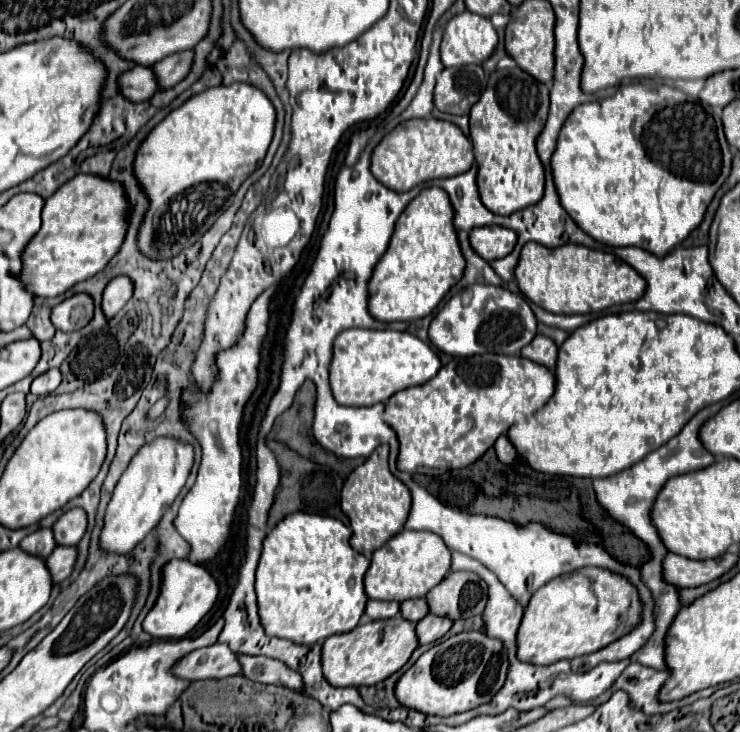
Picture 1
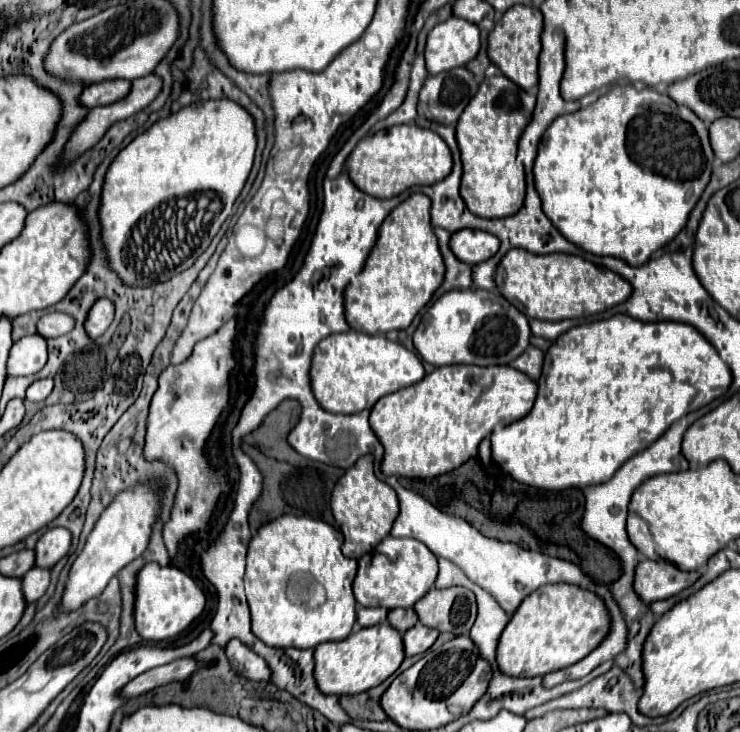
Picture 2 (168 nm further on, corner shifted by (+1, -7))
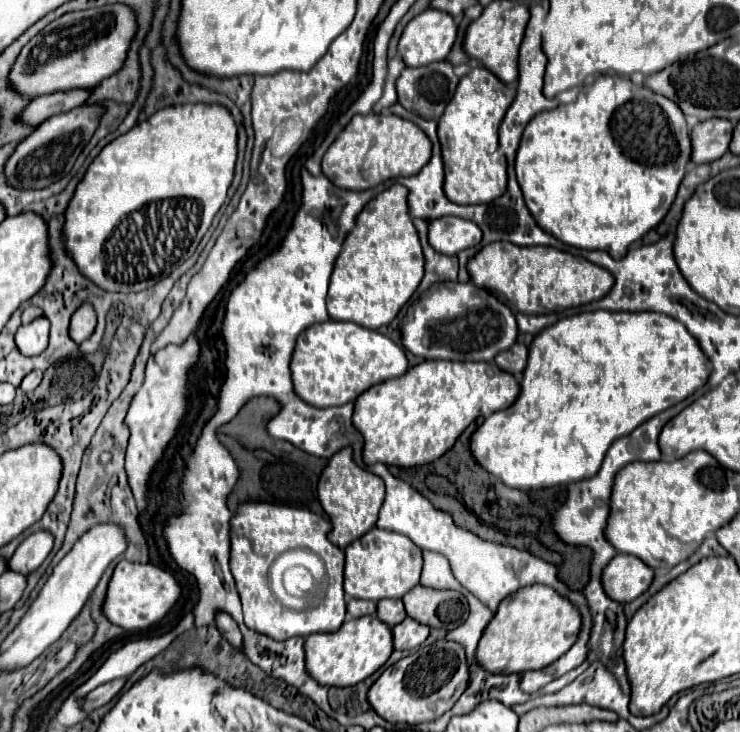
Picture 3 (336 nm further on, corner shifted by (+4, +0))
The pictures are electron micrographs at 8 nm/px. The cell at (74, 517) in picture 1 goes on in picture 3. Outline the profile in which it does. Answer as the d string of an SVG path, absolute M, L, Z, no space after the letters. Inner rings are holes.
M38 530L38 532L30 534L18 546L14 556L10 558L10 570L30 574L32 570L36 570L46 560L46 556L52 552L52 546L54 546L52 532Z

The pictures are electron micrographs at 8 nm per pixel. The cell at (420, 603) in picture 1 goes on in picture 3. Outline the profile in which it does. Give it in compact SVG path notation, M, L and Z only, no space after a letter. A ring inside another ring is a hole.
M380 600L378 602L378 618L384 620L390 628L400 624L406 618L406 610L402 600Z

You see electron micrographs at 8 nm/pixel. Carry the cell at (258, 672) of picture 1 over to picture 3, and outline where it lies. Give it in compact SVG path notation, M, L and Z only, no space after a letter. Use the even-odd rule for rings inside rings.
M218 614L218 618L216 618L216 628L220 630L220 634L234 646L234 648L238 648L240 652L242 652L242 634L240 634L240 630L238 630L238 624L228 616L228 614Z

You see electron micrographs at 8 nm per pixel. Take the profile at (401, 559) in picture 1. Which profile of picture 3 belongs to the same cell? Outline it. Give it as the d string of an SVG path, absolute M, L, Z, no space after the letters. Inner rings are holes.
M372 528L360 540L352 542L344 552L346 552L344 590L350 598L374 602L384 598L402 598L408 590L412 590L420 582L424 566L422 550L408 536Z

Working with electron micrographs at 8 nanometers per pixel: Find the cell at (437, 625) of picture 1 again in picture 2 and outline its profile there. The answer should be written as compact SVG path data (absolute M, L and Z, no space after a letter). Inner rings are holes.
M417 623L415 627L411 627L405 635L403 635L403 645L405 645L405 655L411 657L411 655L419 655L419 653L425 653L433 643L435 639L439 637L439 631L435 629L429 629L421 623Z

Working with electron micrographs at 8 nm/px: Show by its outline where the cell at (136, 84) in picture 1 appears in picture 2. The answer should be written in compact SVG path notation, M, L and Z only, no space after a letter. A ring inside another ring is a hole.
M123 79L95 83L83 89L79 103L87 109L99 107L99 105L111 105L115 103L115 99L123 99L129 93L129 89L131 89L131 81L123 81Z

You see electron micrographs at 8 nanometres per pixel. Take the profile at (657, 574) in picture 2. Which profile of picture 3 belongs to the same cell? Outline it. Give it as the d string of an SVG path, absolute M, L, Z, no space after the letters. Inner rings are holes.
M618 554L604 570L604 588L616 602L632 602L654 582L654 570L632 554Z

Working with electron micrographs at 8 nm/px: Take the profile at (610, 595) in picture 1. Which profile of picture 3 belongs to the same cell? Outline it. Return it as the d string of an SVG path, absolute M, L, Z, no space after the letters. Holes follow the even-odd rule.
M546 584L524 586L512 596L506 596L496 610L492 624L488 624L476 658L484 668L496 674L512 674L526 670L540 670L556 662L578 640L582 628L580 610L562 594Z

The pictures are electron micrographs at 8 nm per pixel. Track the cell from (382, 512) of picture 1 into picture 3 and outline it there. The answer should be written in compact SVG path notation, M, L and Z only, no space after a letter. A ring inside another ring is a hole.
M342 448L336 456L332 456L318 484L318 500L334 526L334 530L328 536L330 542L334 542L338 548L344 550L354 540L362 538L370 528L374 528L378 520L378 512L384 502L384 490L386 488L380 476L366 472L354 462L352 448Z

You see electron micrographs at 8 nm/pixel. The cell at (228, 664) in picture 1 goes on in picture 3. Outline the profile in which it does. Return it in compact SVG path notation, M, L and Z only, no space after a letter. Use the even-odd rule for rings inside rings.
M116 678L116 680L112 680L112 682L106 682L106 684L98 686L96 690L92 690L92 692L82 700L82 708L84 708L86 712L92 712L92 710L108 704L108 702L124 688L126 680L128 680L128 678Z

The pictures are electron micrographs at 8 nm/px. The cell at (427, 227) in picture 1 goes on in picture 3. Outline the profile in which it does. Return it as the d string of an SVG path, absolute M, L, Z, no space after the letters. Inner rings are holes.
M394 184L382 194L378 194L374 200L370 200L360 216L356 218L356 228L348 236L348 242L344 242L344 250L338 256L334 264L334 272L330 278L330 290L328 290L328 314L332 320L344 320L344 322L356 322L364 328L380 328L384 324L390 324L400 308L410 300L410 296L416 292L424 278L424 252L418 238L418 230L412 224L412 218L408 214L408 188L402 184Z

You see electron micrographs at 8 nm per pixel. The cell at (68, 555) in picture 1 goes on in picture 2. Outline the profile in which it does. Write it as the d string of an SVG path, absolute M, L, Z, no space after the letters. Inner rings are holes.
M33 567L31 571L27 571L27 575L21 577L21 581L23 581L23 595L25 595L27 603L33 603L49 587L49 569Z

